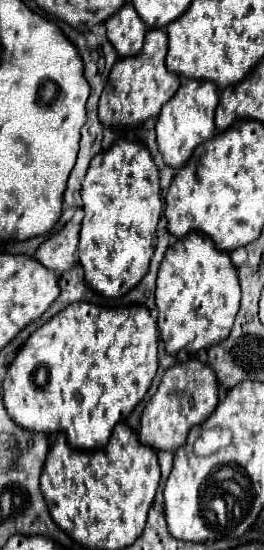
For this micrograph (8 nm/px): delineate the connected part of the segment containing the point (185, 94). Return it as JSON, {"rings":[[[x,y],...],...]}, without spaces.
{"rings":[[[188,79],[180,85],[178,93],[162,107],[162,113],[158,115],[156,121],[156,141],[166,165],[170,165],[172,169],[186,165],[194,149],[216,135],[214,127],[216,105],[218,105],[218,89],[212,81]]]}

